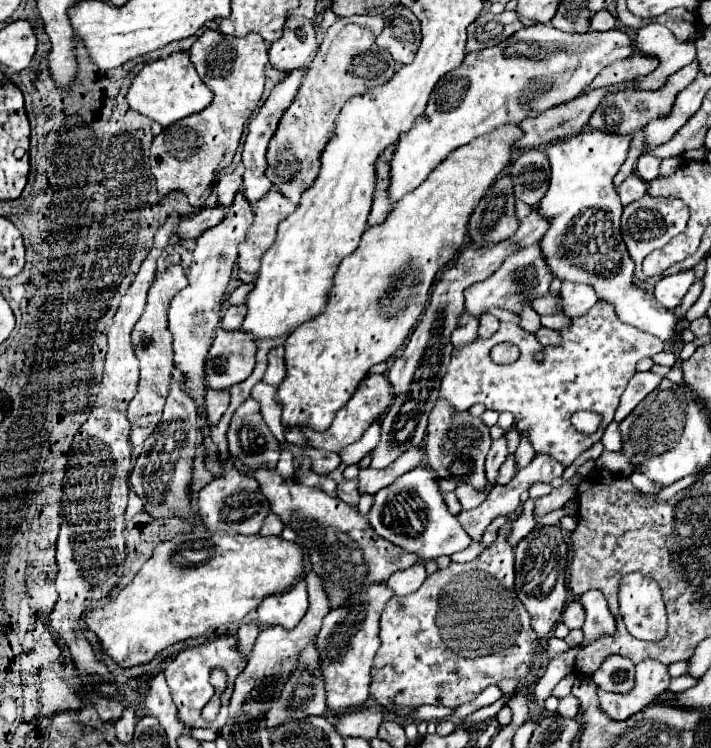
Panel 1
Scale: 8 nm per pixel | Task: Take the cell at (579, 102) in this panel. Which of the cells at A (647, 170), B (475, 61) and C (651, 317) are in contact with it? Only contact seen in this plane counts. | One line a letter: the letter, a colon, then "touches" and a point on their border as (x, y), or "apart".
A: apart
B: touches (553, 106)
C: touches (565, 137)

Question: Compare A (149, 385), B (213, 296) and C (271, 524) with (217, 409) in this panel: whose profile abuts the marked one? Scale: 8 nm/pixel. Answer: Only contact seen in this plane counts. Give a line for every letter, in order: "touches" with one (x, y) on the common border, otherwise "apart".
A: apart
B: touches (203, 398)
C: apart

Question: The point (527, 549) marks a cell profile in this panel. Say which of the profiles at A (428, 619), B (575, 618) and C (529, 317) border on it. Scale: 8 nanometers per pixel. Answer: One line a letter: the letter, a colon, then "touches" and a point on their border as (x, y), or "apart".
A: touches (514, 587)
B: touches (562, 613)
C: apart

